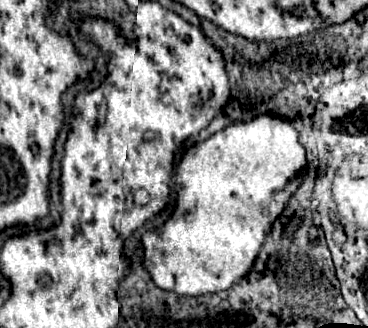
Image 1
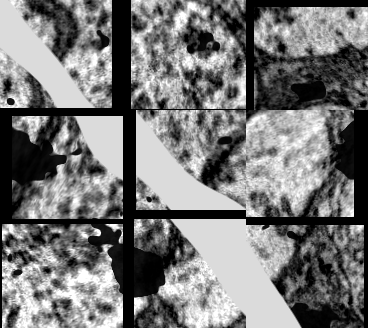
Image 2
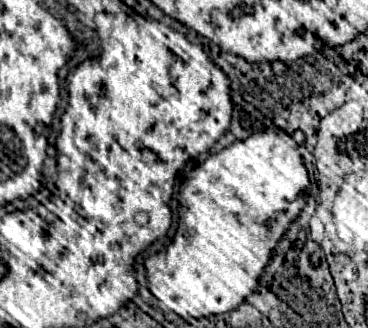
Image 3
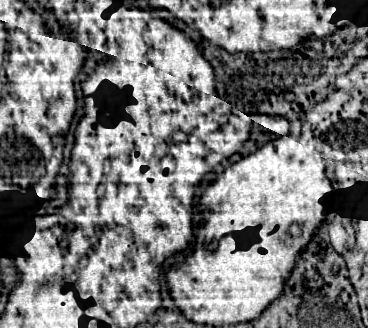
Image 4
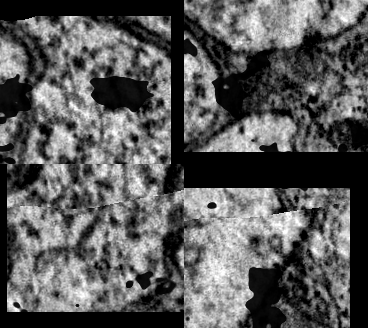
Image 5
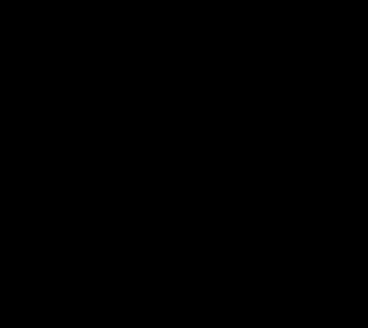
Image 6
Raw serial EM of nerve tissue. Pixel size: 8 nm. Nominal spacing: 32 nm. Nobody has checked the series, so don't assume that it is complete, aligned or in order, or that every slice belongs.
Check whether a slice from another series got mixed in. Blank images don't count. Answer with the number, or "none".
none

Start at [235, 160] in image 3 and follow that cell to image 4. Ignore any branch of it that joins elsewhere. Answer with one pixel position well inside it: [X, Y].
[263, 212]

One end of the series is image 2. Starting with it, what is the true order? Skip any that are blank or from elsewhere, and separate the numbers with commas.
2, 5, 4, 3, 1

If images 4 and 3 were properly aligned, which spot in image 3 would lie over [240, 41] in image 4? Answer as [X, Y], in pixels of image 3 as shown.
[259, 50]

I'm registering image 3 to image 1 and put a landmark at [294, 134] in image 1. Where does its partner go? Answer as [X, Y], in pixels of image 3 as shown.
[294, 155]

